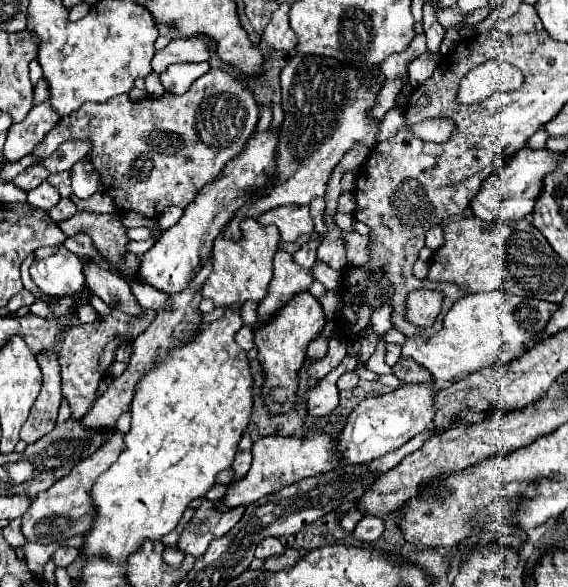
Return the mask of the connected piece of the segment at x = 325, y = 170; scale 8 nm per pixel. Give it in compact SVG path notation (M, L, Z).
M295 56L289 60L281 72L281 104L285 110L285 120L281 124L277 172L283 174L283 180L277 180L275 188L267 196L243 206L227 224L223 232L225 238L239 238L239 222L243 218L257 218L269 208L281 204L305 206L313 198L325 198L333 168L341 162L345 152L359 140L369 148L375 146L379 122L371 120L367 116L367 110L373 108L375 94L381 90L385 78L379 72L373 88L363 88L361 80L363 76L359 70L343 66L333 58Z

